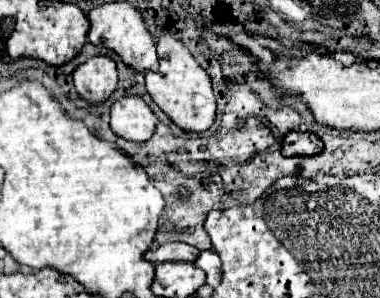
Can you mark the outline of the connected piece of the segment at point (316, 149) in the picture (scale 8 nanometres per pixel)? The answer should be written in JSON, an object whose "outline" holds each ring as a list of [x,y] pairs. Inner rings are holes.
{"outline":[[[290,131],[282,139],[282,155],[316,155],[322,151],[322,141],[310,131]]]}

